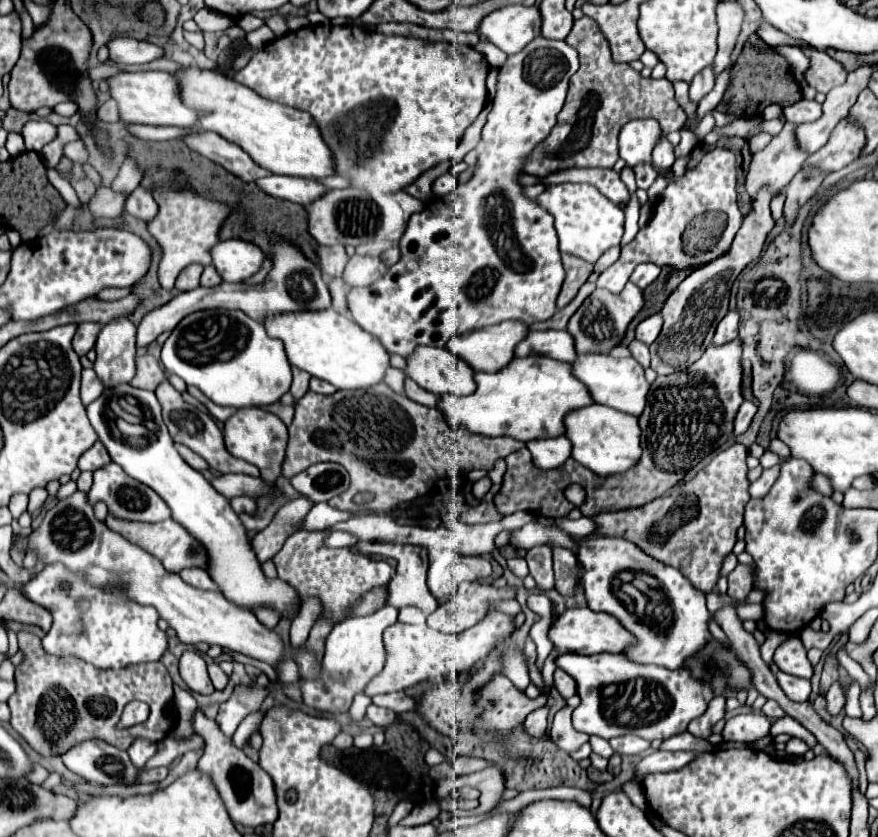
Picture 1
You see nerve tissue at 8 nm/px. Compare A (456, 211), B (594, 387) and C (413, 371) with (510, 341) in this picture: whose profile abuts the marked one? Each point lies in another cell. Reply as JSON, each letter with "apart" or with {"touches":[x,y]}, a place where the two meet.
{"A":{"touches":[488,326]},"B":"apart","C":{"touches":[461,358]}}

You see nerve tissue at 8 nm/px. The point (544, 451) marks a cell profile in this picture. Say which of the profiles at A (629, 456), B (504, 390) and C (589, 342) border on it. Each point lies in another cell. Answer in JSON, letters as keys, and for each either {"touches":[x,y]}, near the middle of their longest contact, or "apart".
{"A":{"touches":[570,443]},"B":{"touches":[545,438]},"C":"apart"}

